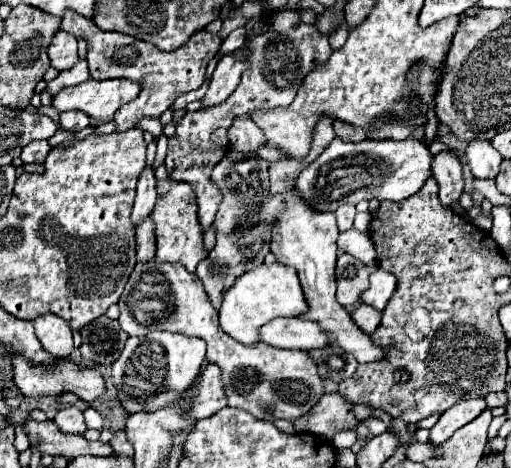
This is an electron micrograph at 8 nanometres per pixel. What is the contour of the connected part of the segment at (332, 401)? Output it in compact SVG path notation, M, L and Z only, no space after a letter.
M340 393L324 395L318 405L294 421L294 427L298 433L314 433L316 437L332 439L338 431L350 429L354 431L358 425L358 419L354 417L352 403L346 401Z

